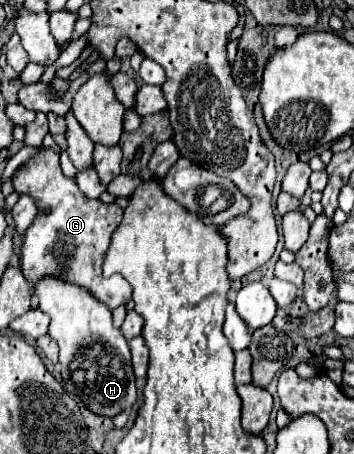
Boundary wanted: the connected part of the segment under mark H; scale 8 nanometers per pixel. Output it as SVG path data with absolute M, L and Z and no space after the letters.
M42 277L34 285L40 309L50 315L48 335L60 347L62 381L66 391L86 403L86 407L104 417L114 417L136 401L134 371L130 363L128 341L120 329L112 327L112 311L96 297L70 281Z

